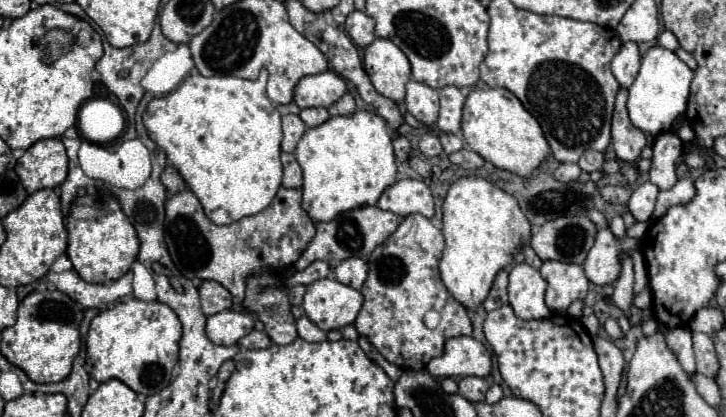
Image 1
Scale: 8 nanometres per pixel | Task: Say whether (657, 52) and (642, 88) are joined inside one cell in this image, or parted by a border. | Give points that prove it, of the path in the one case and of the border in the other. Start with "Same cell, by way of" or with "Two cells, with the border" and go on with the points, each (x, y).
Same cell, by way of (640, 87)

